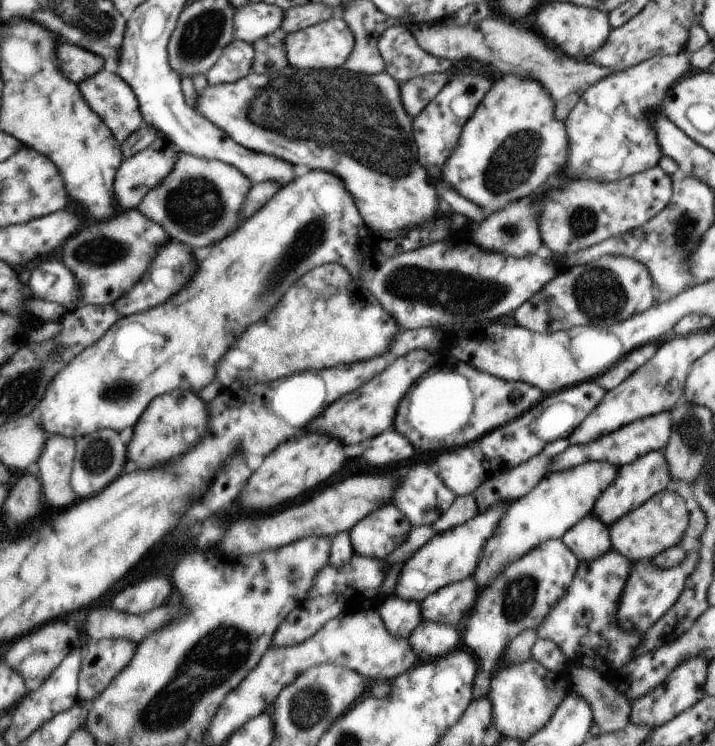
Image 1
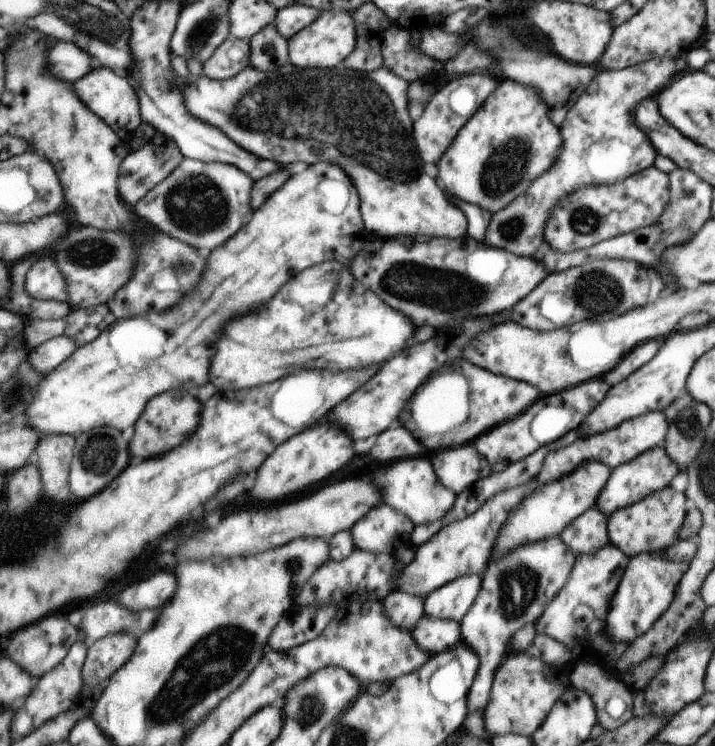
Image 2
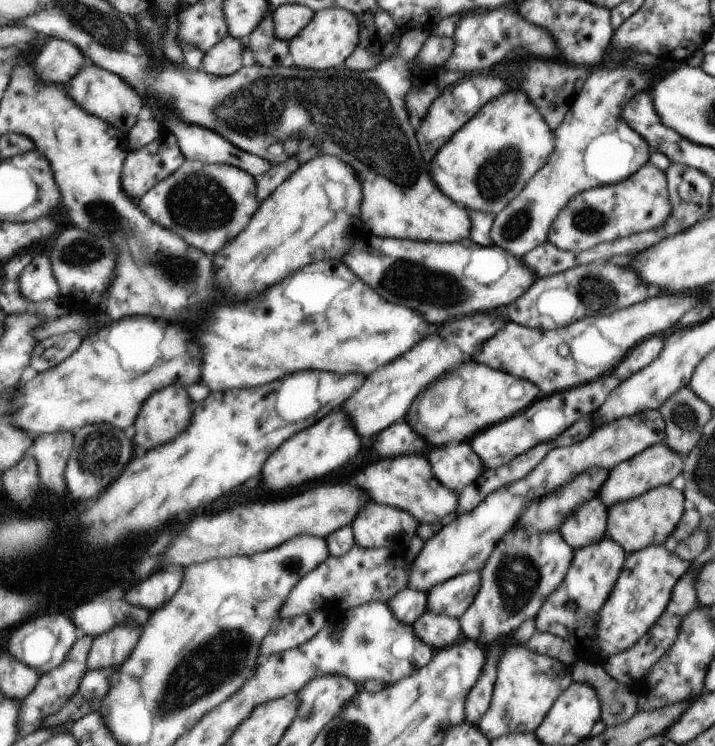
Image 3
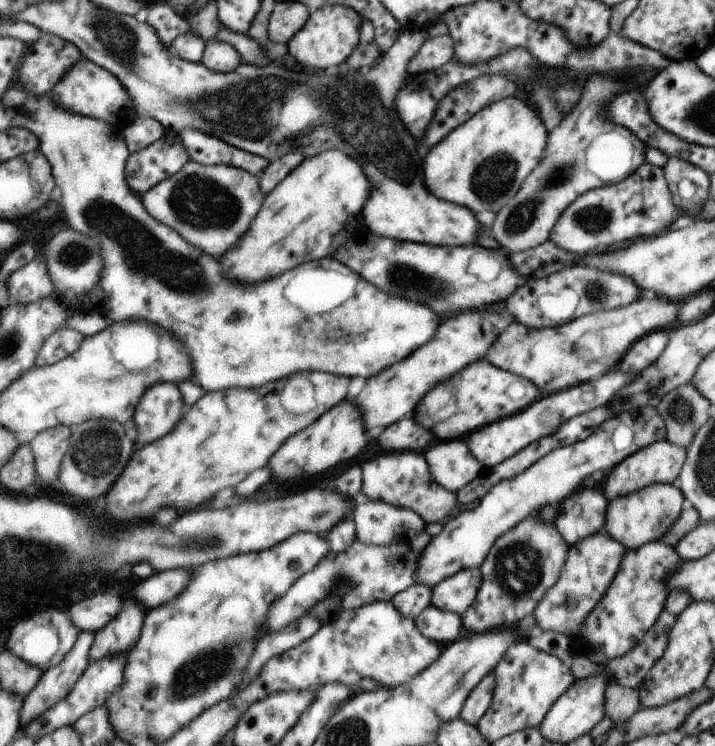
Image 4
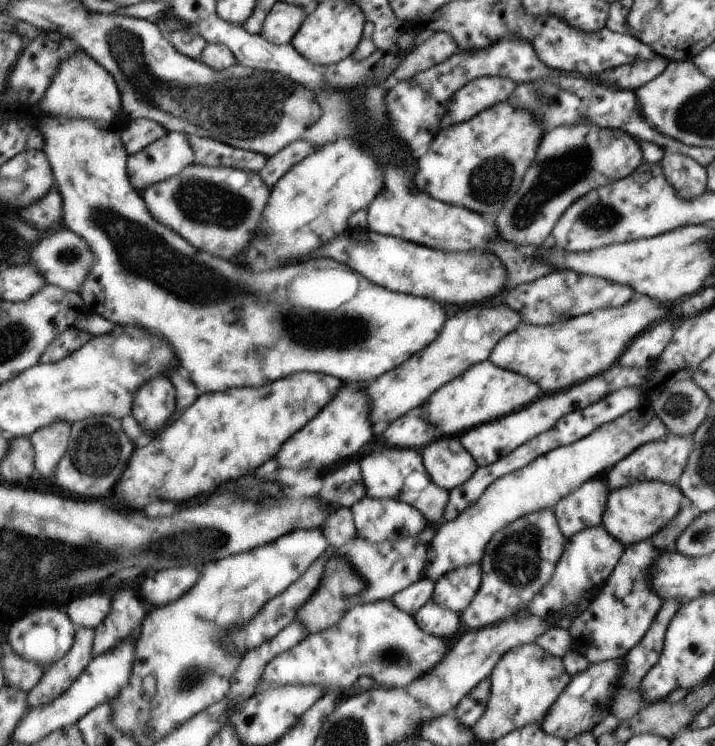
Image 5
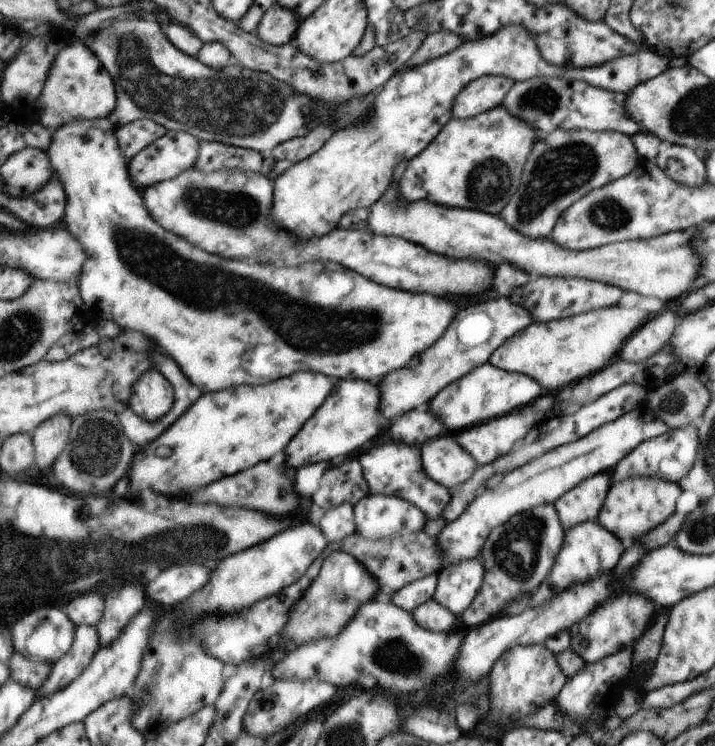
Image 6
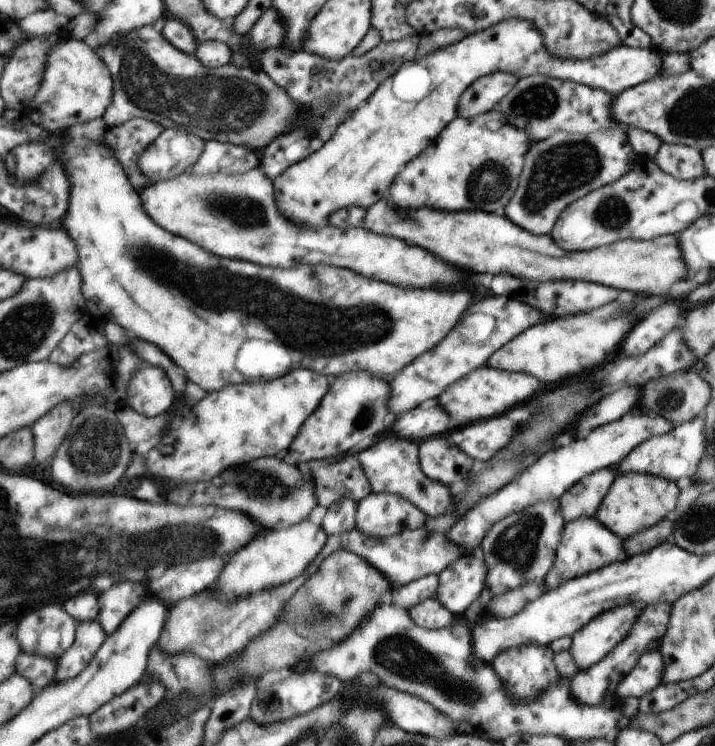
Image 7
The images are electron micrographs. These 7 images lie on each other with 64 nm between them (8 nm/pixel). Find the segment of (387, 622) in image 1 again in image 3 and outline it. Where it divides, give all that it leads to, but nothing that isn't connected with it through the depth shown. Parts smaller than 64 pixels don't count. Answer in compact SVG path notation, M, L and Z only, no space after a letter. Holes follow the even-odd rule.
M405 587L388 600L388 606L393 610L397 619L412 626L427 610L428 594L420 590L409 590Z

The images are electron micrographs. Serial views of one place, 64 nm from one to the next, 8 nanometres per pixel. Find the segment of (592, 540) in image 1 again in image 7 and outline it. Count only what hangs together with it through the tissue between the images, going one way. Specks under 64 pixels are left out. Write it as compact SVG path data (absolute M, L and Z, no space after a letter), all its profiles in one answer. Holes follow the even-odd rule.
M607 467L588 474L576 482L563 496L557 499L563 512L564 522L573 522L577 518L593 518L600 508L601 501L616 478L614 469Z

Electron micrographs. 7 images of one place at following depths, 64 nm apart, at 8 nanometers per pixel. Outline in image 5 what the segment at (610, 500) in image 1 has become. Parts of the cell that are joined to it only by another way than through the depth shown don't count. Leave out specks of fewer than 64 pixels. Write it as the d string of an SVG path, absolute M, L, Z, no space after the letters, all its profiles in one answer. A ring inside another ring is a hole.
M666 432L663 438L640 446L609 470L606 476L609 492L625 486L633 486L635 482L659 481L673 485L687 468L693 449L692 444L692 436L671 436Z

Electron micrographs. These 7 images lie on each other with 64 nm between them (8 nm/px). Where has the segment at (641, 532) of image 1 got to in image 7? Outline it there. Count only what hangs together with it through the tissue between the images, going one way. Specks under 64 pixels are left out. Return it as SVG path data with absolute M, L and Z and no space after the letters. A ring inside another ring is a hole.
M616 474L611 488L596 510L595 518L619 539L625 540L663 521L676 511L677 486L669 479L650 474Z

